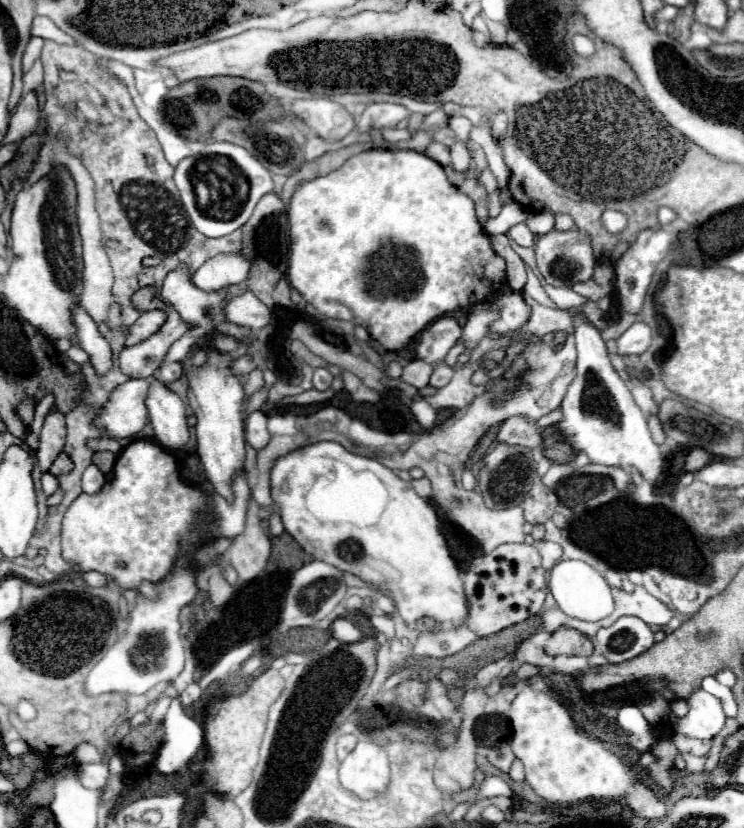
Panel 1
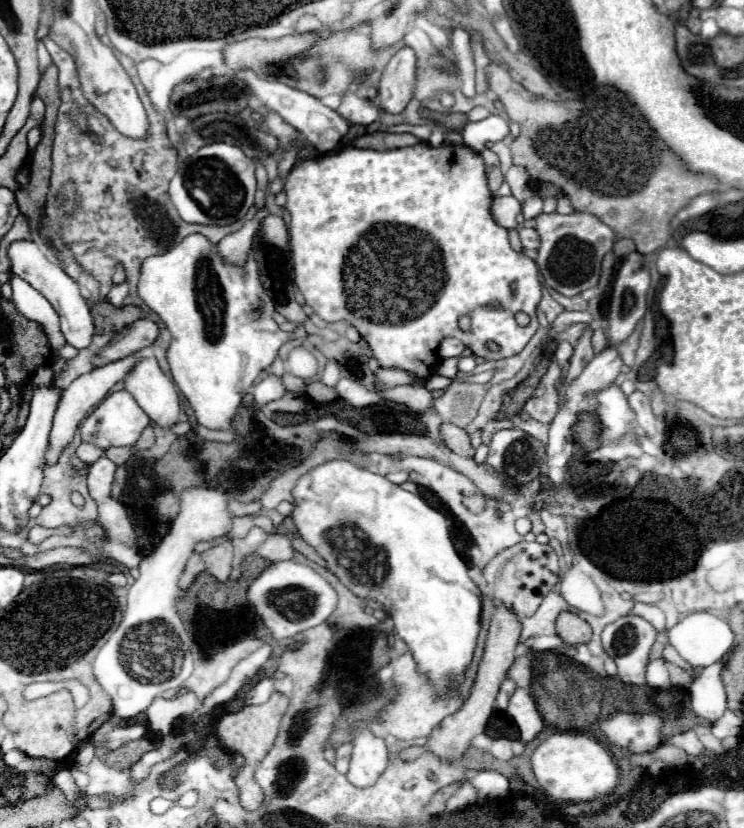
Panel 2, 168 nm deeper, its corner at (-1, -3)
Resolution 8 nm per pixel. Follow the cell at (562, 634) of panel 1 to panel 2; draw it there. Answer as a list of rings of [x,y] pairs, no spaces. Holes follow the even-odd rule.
[[[563,612],[557,618],[557,634],[567,646],[587,644],[591,640],[591,628],[573,612]]]

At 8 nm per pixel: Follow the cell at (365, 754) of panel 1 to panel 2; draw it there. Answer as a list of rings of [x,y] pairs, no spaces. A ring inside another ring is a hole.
[[[359,728],[353,734],[353,756],[347,772],[347,780],[357,788],[373,786],[385,772],[389,754],[385,742],[373,736],[367,728]]]

